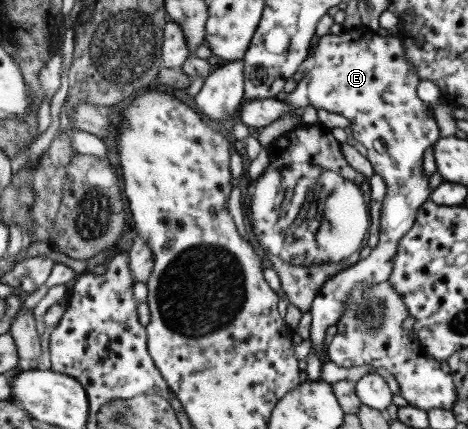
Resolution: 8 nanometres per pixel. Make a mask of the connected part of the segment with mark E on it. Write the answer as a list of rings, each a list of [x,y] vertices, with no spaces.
[[[361,25],[340,35],[329,33],[322,36],[312,55],[315,61],[313,69],[298,78],[296,89],[287,94],[284,102],[302,109],[311,105],[348,119],[354,139],[367,149],[366,157],[373,171],[386,184],[378,245],[365,260],[358,260],[325,281],[317,289],[309,307],[313,319],[310,328],[312,352],[318,353],[326,339],[326,329],[342,317],[355,283],[373,286],[389,279],[400,240],[414,226],[419,207],[431,195],[429,177],[423,169],[424,153],[441,138],[432,107],[418,98],[417,88],[421,80],[407,60],[398,36],[381,36]]]

